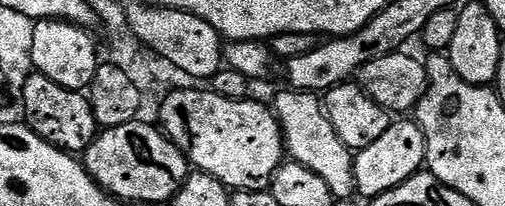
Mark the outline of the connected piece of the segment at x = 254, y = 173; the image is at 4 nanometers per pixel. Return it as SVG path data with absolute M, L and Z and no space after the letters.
M169 90L160 99L160 129L185 153L190 167L215 176L234 190L263 190L286 157L277 115L254 100L227 100L209 92Z

